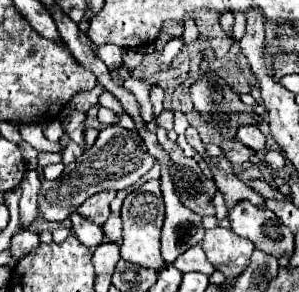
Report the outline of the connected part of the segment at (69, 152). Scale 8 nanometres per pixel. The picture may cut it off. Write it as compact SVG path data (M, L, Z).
M70 141L70 143L62 149L62 163L64 163L64 165L72 163L76 157L80 157L80 153L82 153L82 149L80 149L74 141Z

